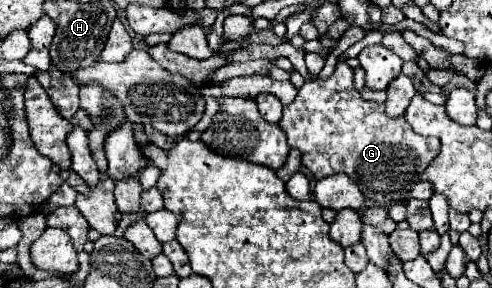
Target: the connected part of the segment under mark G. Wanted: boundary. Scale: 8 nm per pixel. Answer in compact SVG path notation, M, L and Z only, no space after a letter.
M343 61L337 63L329 79L307 81L299 89L295 101L283 109L279 127L285 131L289 147L303 153L303 165L315 179L327 177L327 141L337 141L329 151L331 173L345 173L359 185L369 199L369 205L359 211L361 221L383 229L387 235L395 231L387 205L405 201L413 183L421 181L423 171L439 153L437 137L417 135L403 117L389 119L383 105L363 101L353 87L353 69Z

